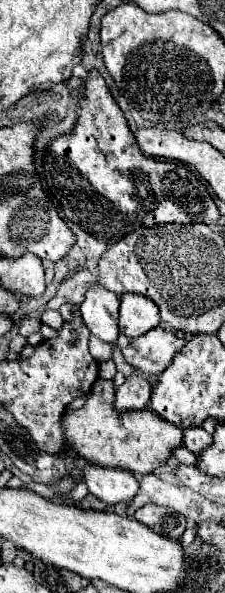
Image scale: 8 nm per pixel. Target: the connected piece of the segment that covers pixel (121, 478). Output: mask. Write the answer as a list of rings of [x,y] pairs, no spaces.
[[[80,459],[80,461],[82,461],[84,483],[88,485],[88,489],[94,497],[98,497],[100,501],[104,501],[108,505],[116,505],[116,503],[134,499],[134,495],[138,491],[138,481],[130,471],[94,465],[86,459]]]

